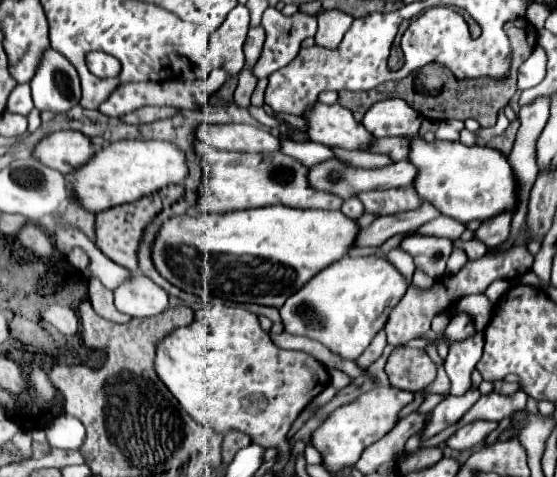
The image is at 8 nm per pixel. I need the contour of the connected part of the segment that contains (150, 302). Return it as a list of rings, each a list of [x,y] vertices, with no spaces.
[[[130,273],[130,279],[114,289],[114,303],[132,317],[152,317],[168,309],[168,293],[146,275]]]

